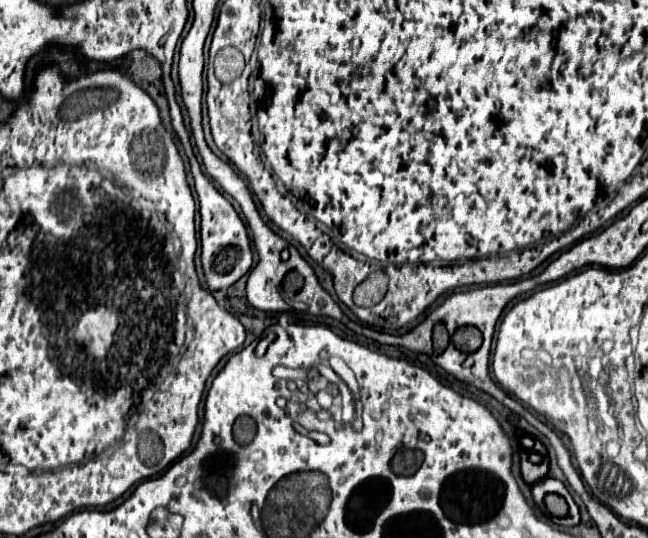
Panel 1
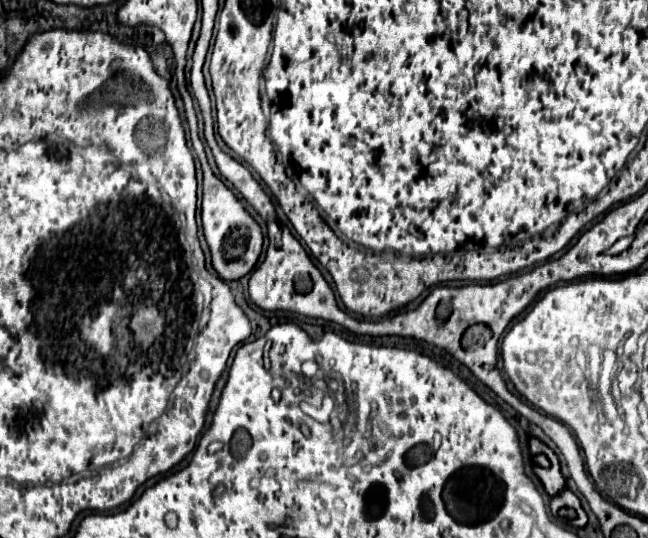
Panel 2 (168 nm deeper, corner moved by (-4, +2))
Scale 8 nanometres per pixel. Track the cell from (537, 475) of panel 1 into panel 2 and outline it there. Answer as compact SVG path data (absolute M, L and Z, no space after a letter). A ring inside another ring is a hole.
M554 462L550 468L540 468L540 466L536 466L534 472L536 472L536 476L542 480L542 484L544 484L544 488L546 488L546 492L548 492L550 496L556 496L556 494L560 494L560 492L566 488L566 480L564 480L564 476L562 476L562 472L560 472L558 462Z

